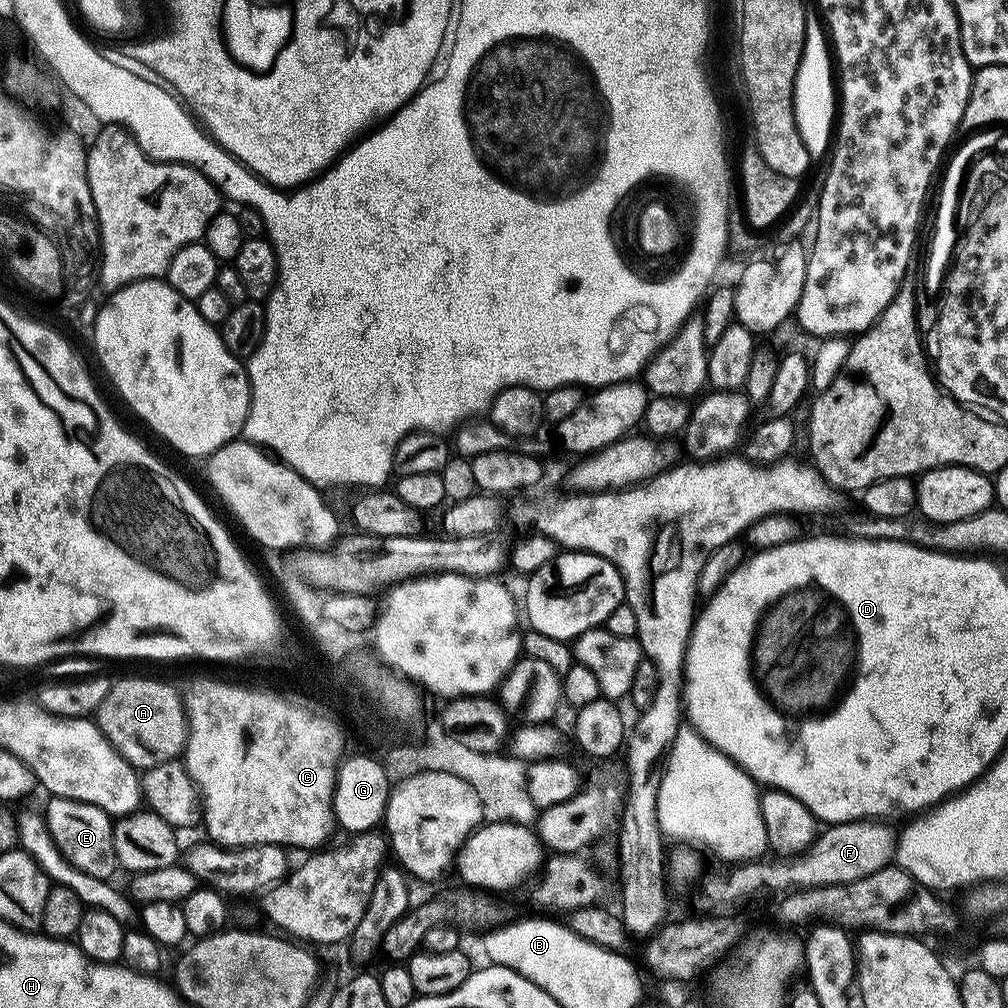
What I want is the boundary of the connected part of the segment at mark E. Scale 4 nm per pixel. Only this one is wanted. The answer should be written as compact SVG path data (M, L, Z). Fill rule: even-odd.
M61 796L49 799L47 802L49 803L48 808L46 807L48 829L60 853L78 870L94 878L111 881L112 875L118 872L116 851L112 841L113 817L98 806L77 800L67 800Z

